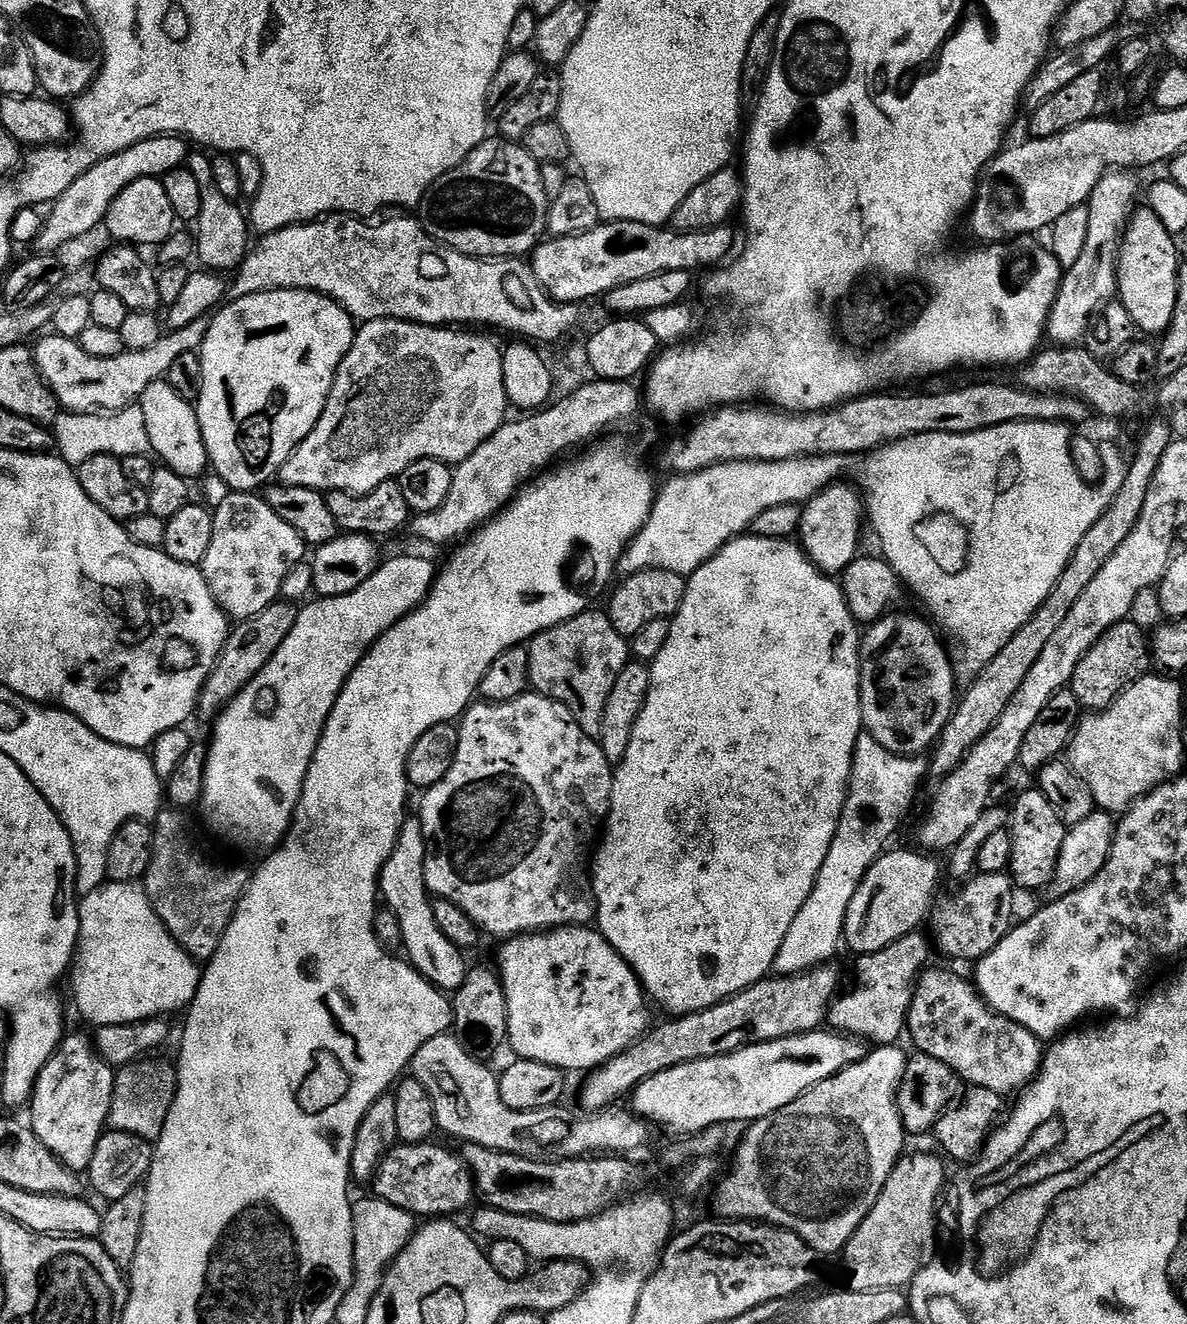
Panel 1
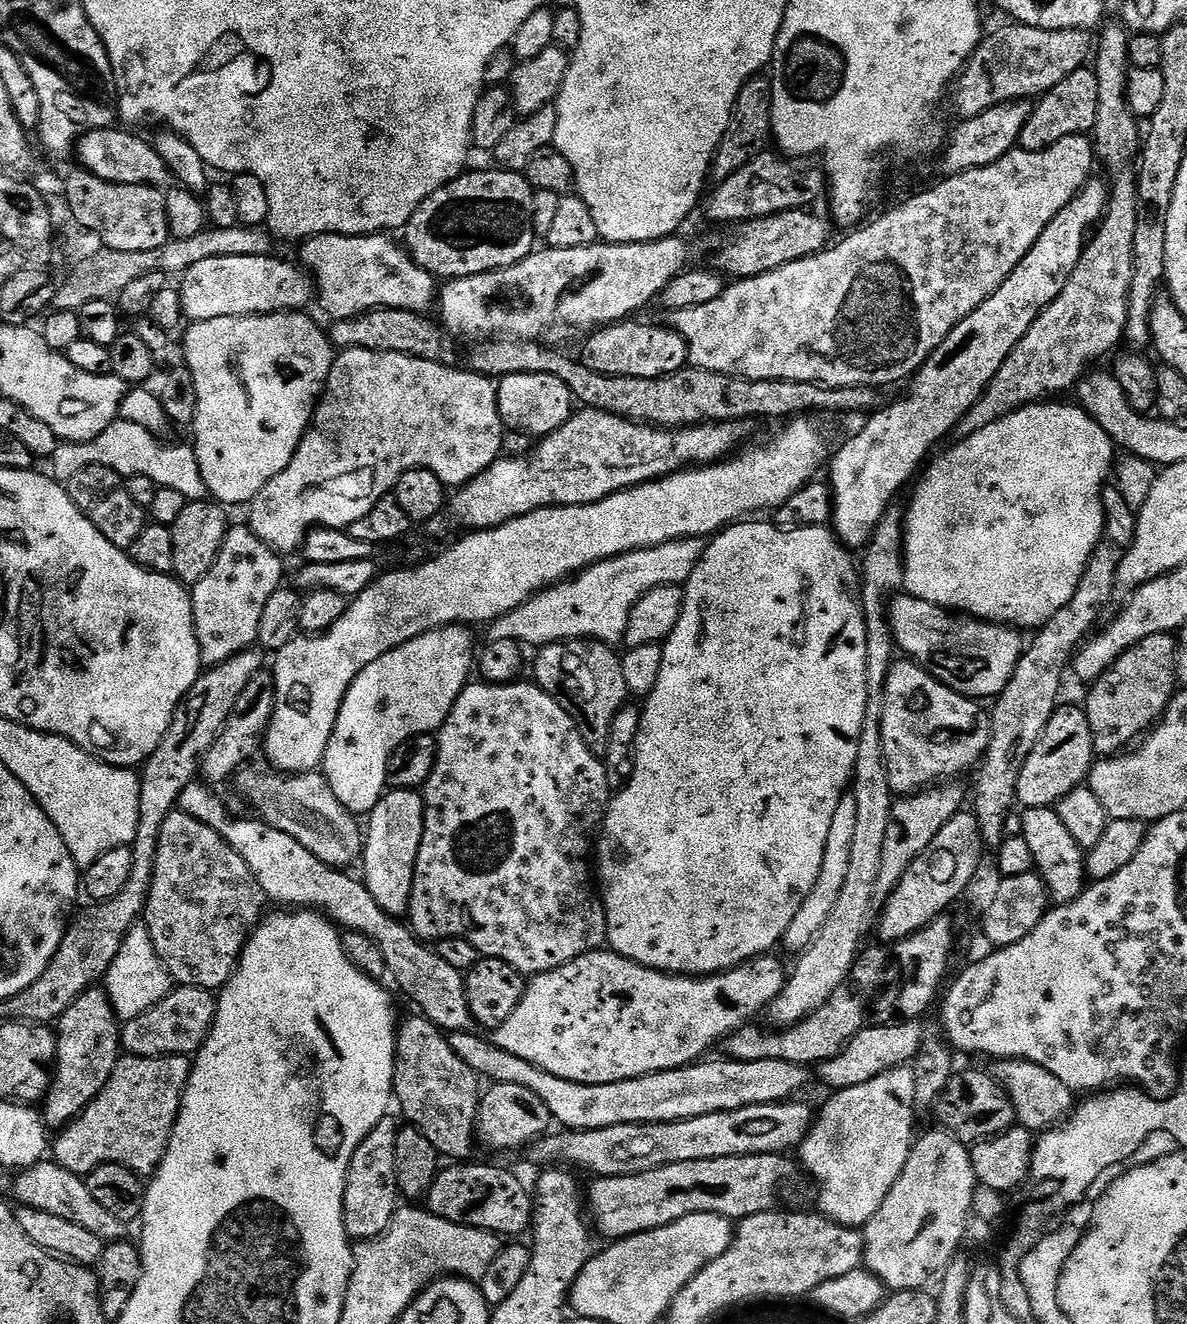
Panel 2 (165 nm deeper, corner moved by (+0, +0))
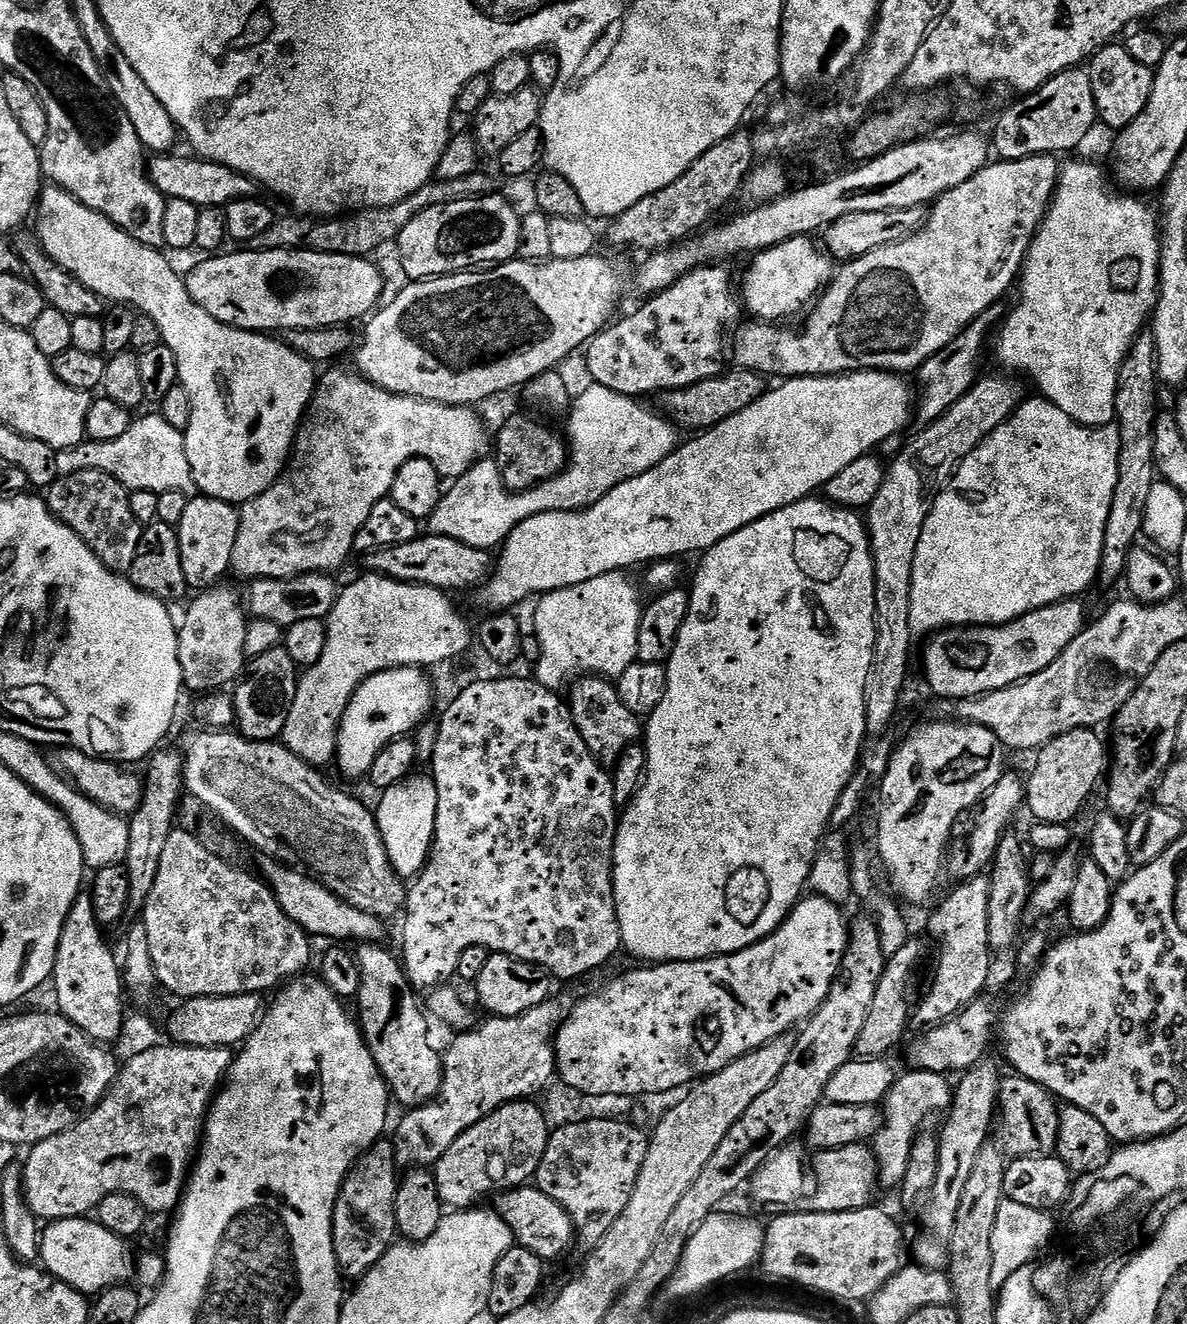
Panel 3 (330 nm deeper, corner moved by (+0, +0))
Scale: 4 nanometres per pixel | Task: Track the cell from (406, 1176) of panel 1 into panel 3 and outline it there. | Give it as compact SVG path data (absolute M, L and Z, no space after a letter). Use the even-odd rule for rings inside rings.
M521 1186L507 1189L495 1197L494 1211L510 1228L515 1243L521 1248L530 1250L530 1254L538 1254L538 1258L545 1262L556 1260L568 1247L572 1240L577 1239L576 1227L572 1219L550 1194L542 1194L542 1190L535 1186Z

